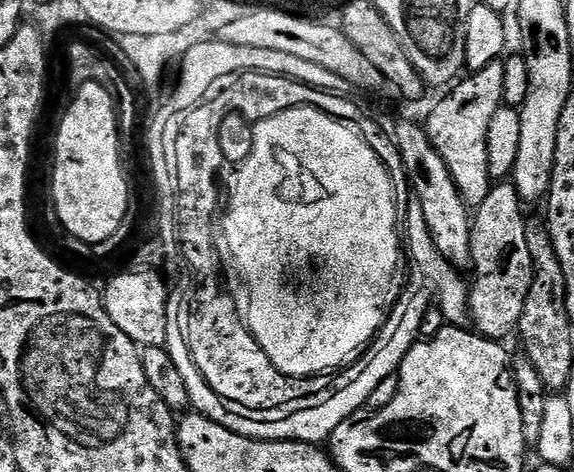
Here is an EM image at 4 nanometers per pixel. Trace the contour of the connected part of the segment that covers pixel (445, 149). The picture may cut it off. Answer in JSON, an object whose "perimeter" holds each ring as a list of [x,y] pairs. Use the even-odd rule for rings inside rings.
{"perimeter":[[[497,61],[488,64],[488,68],[480,68],[466,76],[470,78],[463,77],[453,89],[446,92],[451,94],[444,95],[435,104],[434,111],[424,121],[430,143],[446,165],[459,196],[470,208],[477,208],[482,203],[492,185],[486,155],[486,126],[491,116],[504,105],[504,72],[503,63]]]}

